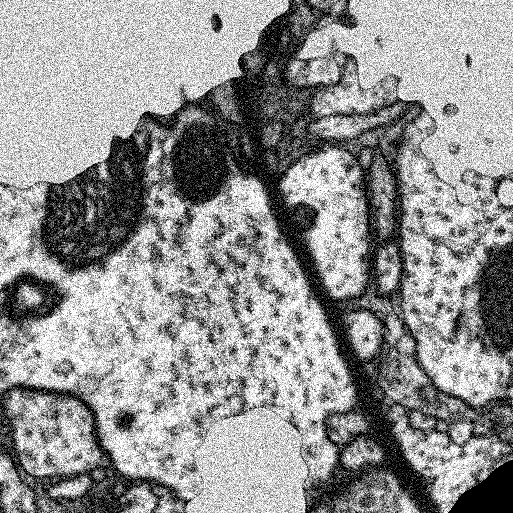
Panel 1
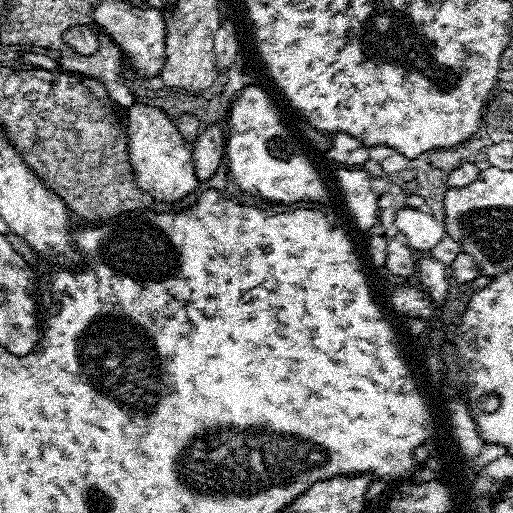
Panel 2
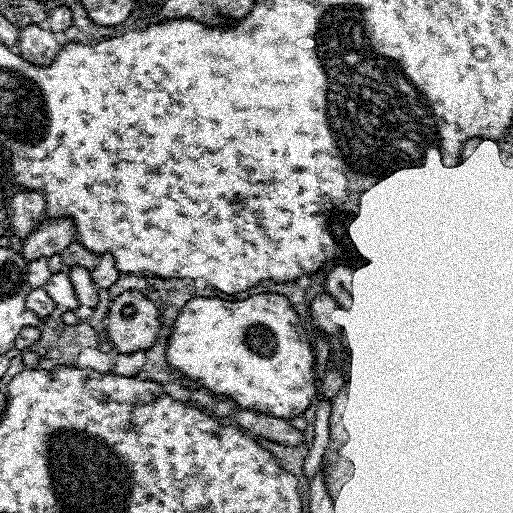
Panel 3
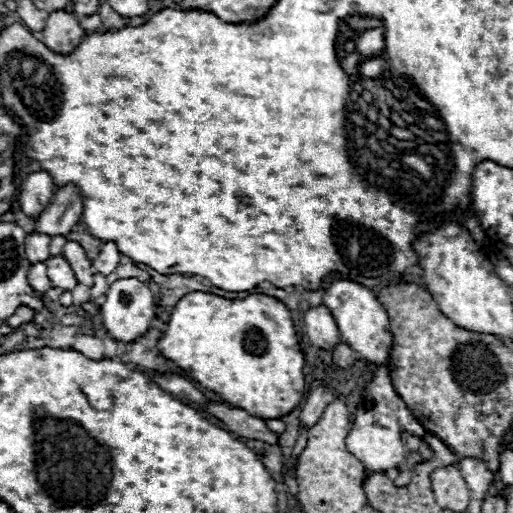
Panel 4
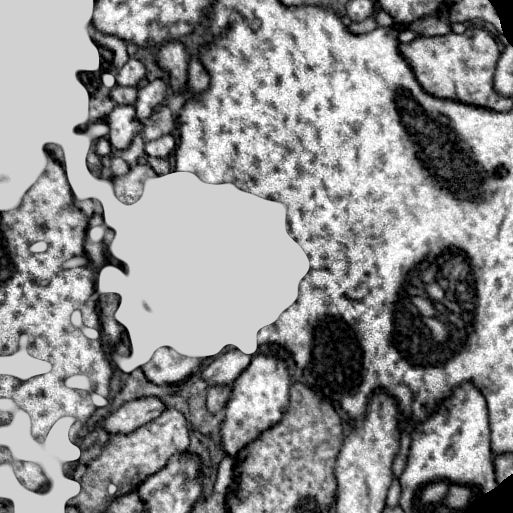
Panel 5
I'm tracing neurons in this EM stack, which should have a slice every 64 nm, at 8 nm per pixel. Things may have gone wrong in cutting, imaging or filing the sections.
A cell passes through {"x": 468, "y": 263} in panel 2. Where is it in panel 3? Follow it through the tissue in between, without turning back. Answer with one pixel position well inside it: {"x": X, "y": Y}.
{"x": 37, "y": 271}

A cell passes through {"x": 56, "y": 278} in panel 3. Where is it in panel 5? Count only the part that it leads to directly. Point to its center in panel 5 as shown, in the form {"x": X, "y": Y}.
{"x": 122, "y": 123}

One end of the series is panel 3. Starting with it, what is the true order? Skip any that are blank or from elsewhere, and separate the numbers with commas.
3, 4, 1, 5, 2

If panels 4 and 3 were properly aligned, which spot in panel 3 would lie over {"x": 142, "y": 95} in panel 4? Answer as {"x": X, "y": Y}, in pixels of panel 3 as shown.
{"x": 127, "y": 106}

